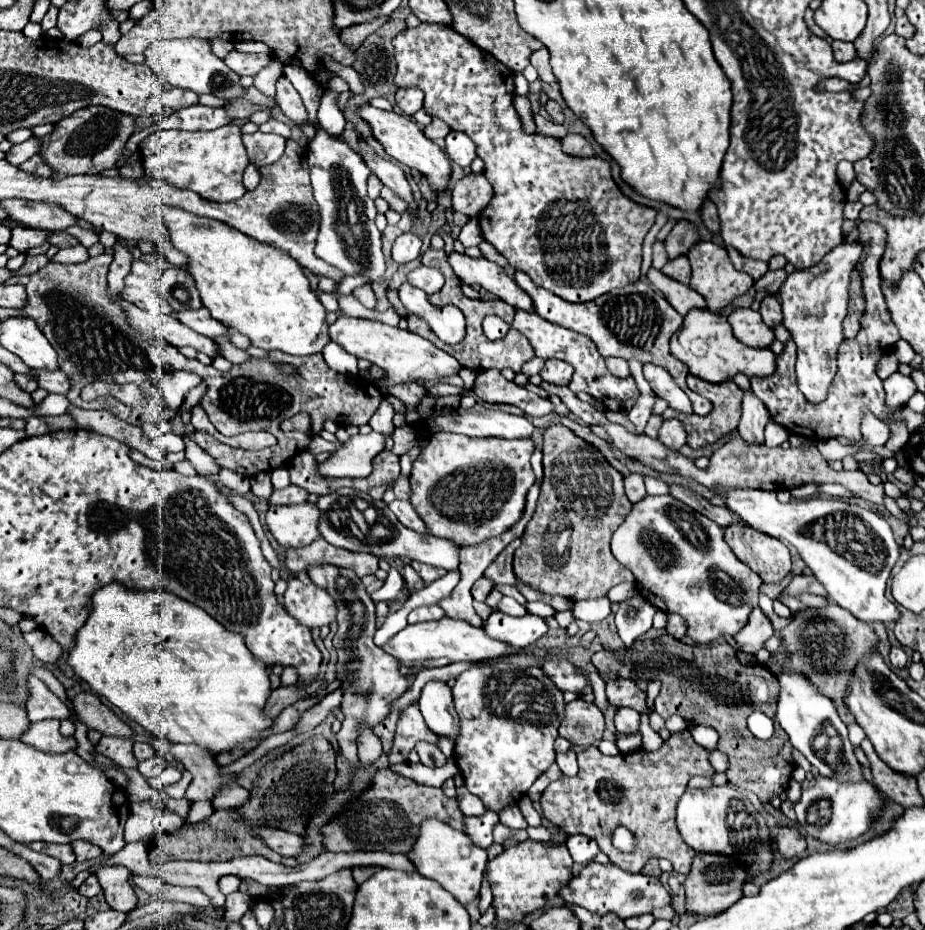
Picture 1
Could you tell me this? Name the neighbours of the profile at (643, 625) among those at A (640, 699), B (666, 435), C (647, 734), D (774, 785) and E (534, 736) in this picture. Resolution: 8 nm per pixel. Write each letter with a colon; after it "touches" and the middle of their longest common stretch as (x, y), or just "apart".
A: apart
B: apart
C: apart
D: touches (634, 642)
E: apart

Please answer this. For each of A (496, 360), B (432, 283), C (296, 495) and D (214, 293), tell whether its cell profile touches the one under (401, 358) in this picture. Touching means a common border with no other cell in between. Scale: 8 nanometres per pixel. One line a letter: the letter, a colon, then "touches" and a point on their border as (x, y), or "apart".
A: touches (436, 345)
B: apart
C: apart
D: touches (329, 333)

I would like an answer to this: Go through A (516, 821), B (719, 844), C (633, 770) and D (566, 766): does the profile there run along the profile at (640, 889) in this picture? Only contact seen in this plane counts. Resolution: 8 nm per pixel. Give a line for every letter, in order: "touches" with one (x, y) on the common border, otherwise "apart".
A: apart
B: apart
C: touches (624, 869)
D: apart

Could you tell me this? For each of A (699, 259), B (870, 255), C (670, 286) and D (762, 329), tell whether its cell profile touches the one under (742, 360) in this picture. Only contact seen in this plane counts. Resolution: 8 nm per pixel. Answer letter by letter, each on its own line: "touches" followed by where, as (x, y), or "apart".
A: touches (713, 311)
B: touches (767, 375)
C: touches (695, 307)
D: touches (740, 340)

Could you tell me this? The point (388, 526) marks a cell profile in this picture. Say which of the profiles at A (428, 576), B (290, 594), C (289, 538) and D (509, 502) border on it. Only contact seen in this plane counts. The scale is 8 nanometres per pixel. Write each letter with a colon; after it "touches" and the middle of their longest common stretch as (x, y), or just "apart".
A: touches (428, 564)
B: apart
C: touches (319, 519)
D: touches (445, 538)

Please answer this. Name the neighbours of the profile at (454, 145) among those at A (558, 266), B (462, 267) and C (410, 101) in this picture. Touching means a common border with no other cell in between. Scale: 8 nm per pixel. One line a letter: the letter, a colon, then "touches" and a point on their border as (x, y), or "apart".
A: touches (470, 139)
B: apart
C: apart

